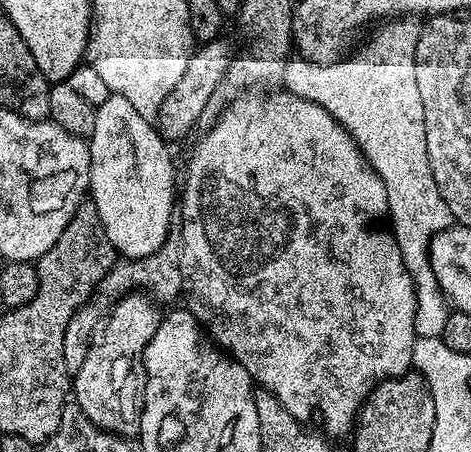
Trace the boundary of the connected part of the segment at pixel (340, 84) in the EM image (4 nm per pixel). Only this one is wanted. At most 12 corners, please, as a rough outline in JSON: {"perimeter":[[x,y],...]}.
{"perimeter":[[385,21],[357,54],[284,64],[386,188],[413,279],[454,221],[434,182],[414,72],[421,23]]}

